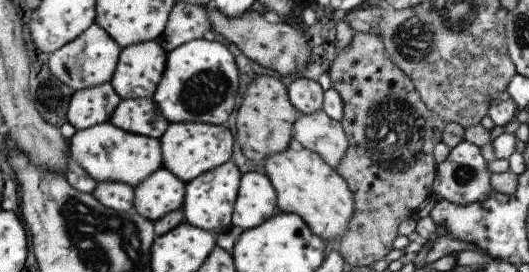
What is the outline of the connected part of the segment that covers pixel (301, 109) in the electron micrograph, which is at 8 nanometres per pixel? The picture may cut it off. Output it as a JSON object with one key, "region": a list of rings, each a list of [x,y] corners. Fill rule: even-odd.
{"region":[[[299,75],[293,76],[286,85],[286,92],[289,103],[297,113],[310,114],[322,107],[324,91],[315,80]]]}

